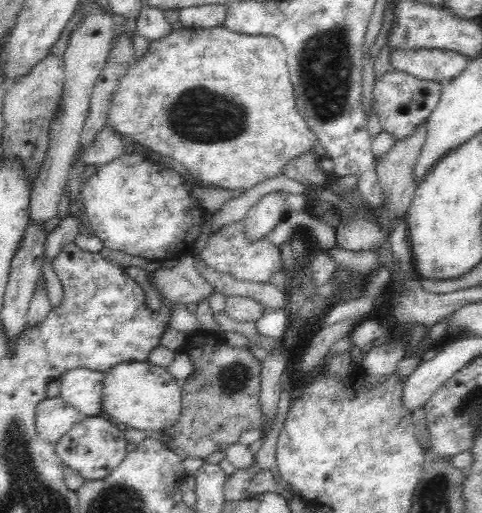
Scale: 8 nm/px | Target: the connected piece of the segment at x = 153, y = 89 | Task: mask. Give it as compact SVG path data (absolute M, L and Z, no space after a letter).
M223 25L212 28L182 28L171 30L166 36L153 40L141 57L132 57L125 66L125 71L117 80L109 100L108 110L105 112L104 127L108 127L117 135L126 136L129 141L139 143L156 157L168 156L174 162L182 164L192 179L200 181L206 186L214 186L227 190L247 190L251 186L282 174L281 168L298 153L312 151L317 145L316 135L306 126L296 110L296 99L289 75L288 55L285 46L273 36L248 36L236 34L224 28Z

